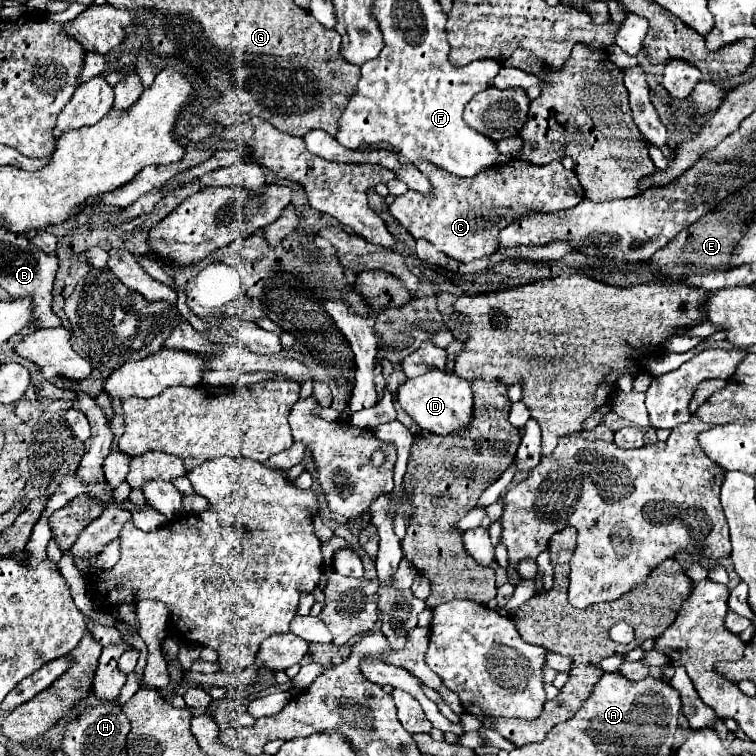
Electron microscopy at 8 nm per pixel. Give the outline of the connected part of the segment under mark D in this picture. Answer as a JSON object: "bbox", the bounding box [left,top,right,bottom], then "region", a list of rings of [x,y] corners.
{"bbox":[396,370,472,434],"region":[[[428,370],[416,378],[406,378],[398,386],[396,400],[404,412],[420,426],[432,434],[452,434],[468,426],[472,416],[472,388],[470,382],[442,370]]]}

